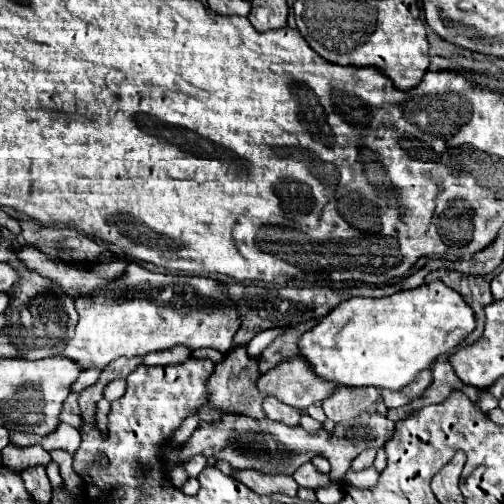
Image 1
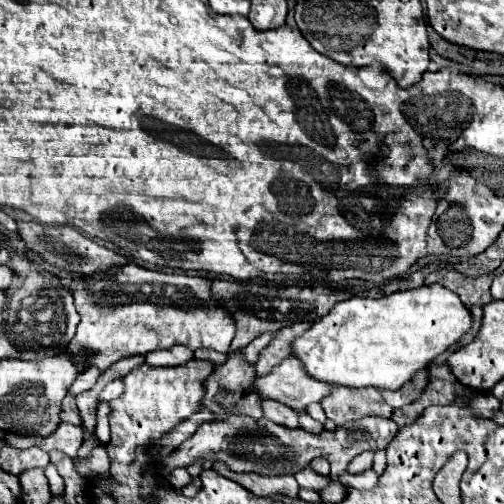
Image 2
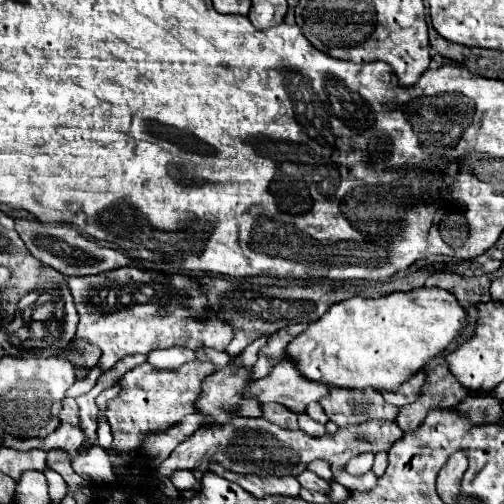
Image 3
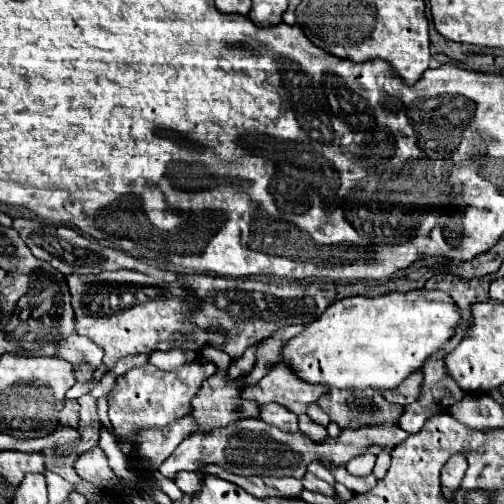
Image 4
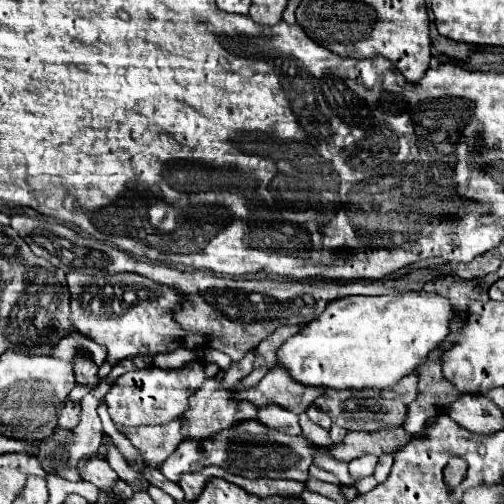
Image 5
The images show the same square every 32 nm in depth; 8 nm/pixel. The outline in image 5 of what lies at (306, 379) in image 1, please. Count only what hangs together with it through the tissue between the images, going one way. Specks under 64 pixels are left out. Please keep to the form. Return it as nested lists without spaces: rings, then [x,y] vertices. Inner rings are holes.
[[[274,368],[258,382],[258,386],[248,388],[248,390],[236,390],[234,400],[248,400],[258,408],[268,406],[268,404],[278,404],[294,414],[300,414],[300,412],[306,412],[314,404],[320,392],[324,390],[304,388],[302,384],[296,384],[288,376],[288,372],[284,372],[282,368]]]

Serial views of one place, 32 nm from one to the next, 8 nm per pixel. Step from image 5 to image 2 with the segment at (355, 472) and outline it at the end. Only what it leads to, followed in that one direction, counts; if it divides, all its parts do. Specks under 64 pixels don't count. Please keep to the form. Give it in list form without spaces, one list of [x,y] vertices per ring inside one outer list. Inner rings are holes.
[[[360,454],[360,456],[356,456],[350,464],[348,464],[348,472],[352,472],[352,474],[360,474],[360,472],[364,472],[364,470],[368,470],[368,468],[372,468],[372,454]]]

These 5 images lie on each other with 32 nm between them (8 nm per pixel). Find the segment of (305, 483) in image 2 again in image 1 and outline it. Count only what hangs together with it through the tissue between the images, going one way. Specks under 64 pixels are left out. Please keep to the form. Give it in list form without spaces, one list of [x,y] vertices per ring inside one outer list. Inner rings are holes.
[[[310,462],[304,464],[304,468],[296,470],[294,472],[294,480],[304,486],[304,488],[312,488],[312,490],[318,490],[318,488],[324,488],[330,484],[330,478],[328,474],[320,474]]]

